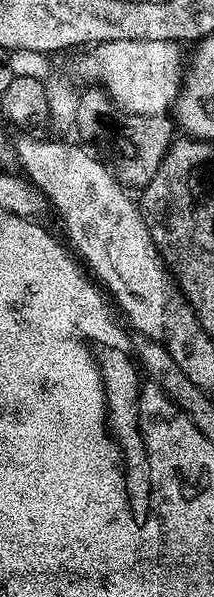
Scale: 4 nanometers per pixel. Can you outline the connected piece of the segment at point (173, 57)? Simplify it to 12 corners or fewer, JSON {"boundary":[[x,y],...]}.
{"boundary":[[176,42],[97,44],[83,73],[132,117],[181,88]]}

